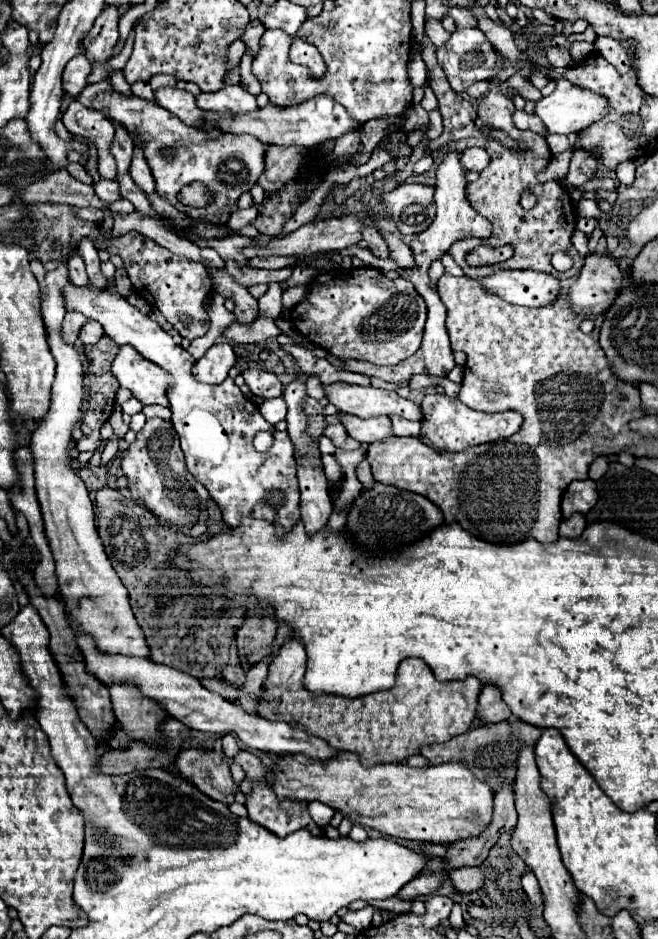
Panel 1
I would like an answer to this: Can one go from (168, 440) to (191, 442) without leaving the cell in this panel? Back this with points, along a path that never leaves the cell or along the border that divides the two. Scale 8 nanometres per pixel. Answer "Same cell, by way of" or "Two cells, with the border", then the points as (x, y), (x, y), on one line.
Two cells, with the border (171, 420), (174, 430), (178, 433), (180, 439), (186, 468), (208, 490), (211, 499)

